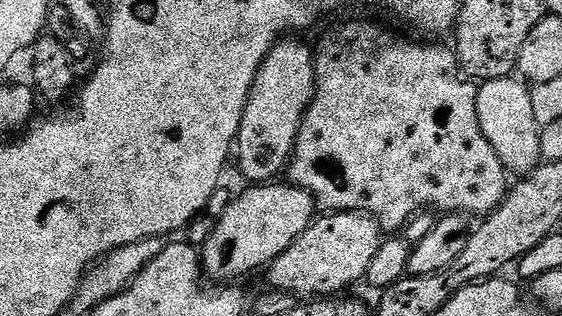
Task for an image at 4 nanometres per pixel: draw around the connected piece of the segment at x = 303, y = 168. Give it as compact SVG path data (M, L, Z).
M345 23L338 31L333 31L321 44L315 47L315 62L317 65L317 88L313 94L311 105L301 122L299 137L295 141L293 156L289 159L287 168L288 182L294 187L302 187L311 193L314 204L329 213L339 211L363 211L372 215L373 220L381 227L382 232L397 233L405 226L405 222L418 211L432 209L437 213L464 213L466 216L484 217L494 211L507 194L507 172L499 161L495 149L485 136L485 129L479 125L477 116L476 82L470 81L463 74L457 63L456 50L445 47L432 47L429 43L412 43L409 39L400 39L373 23Z

